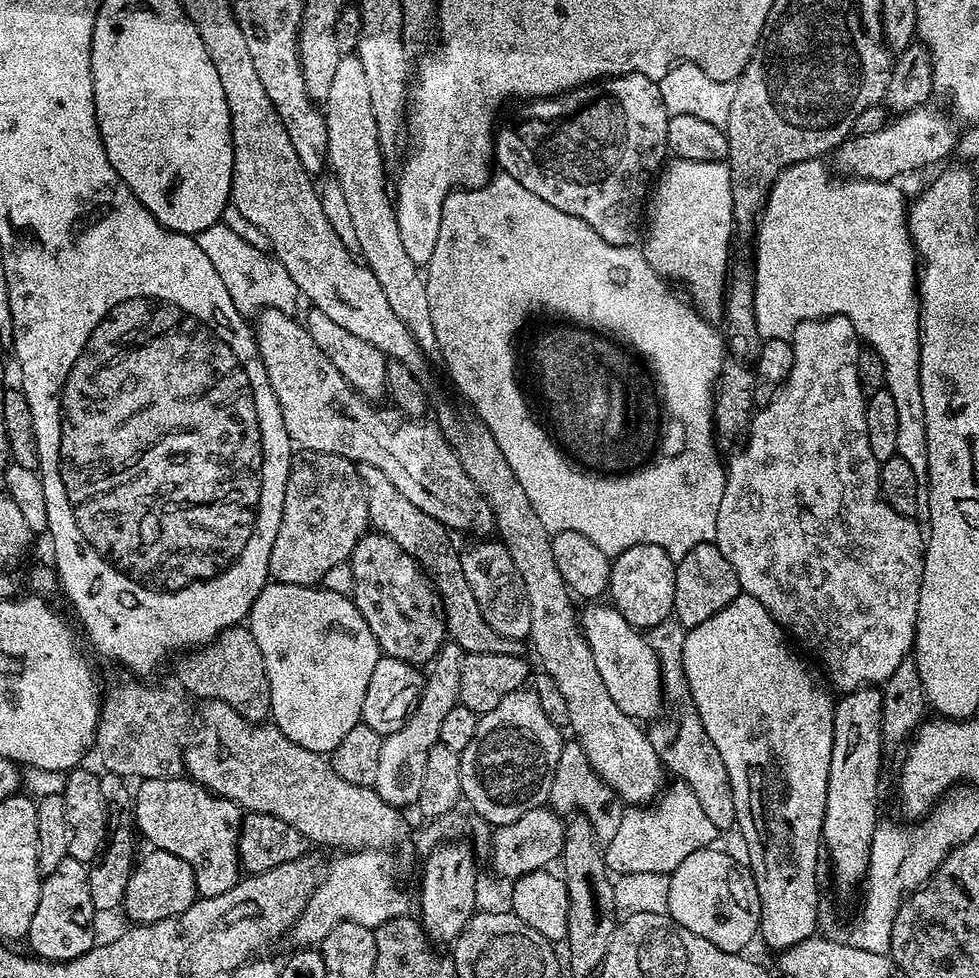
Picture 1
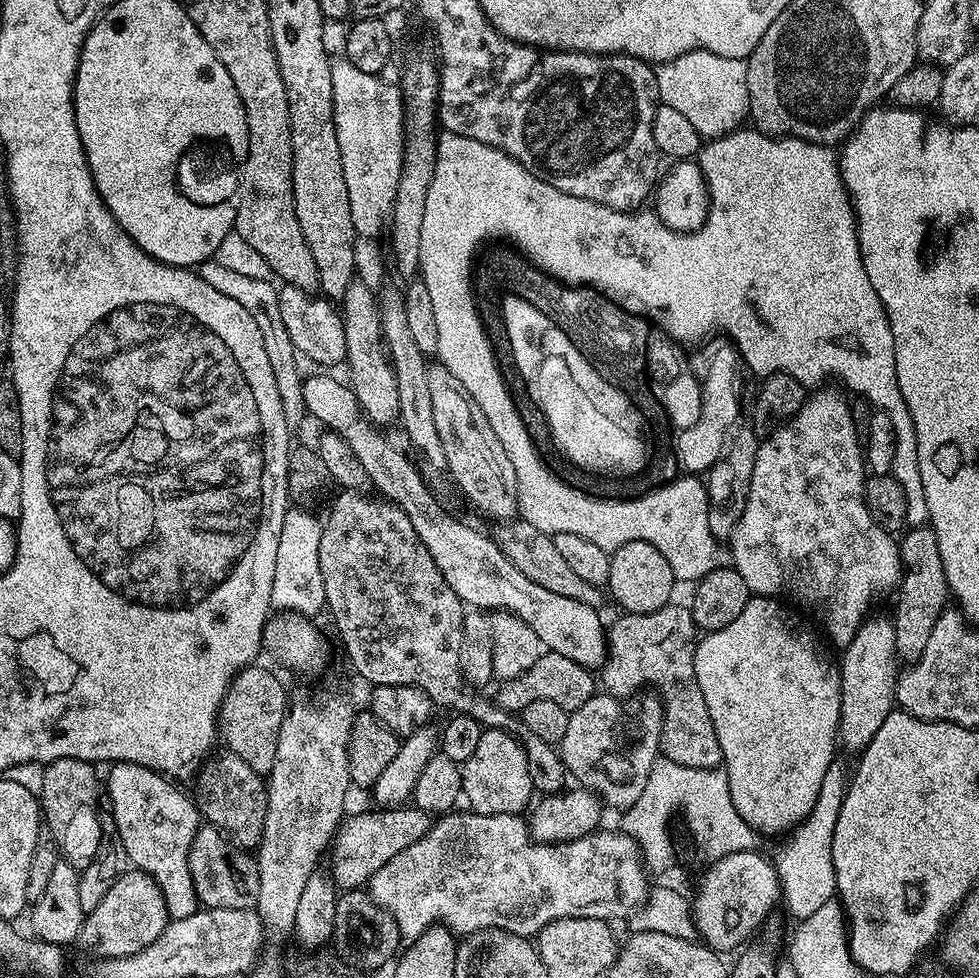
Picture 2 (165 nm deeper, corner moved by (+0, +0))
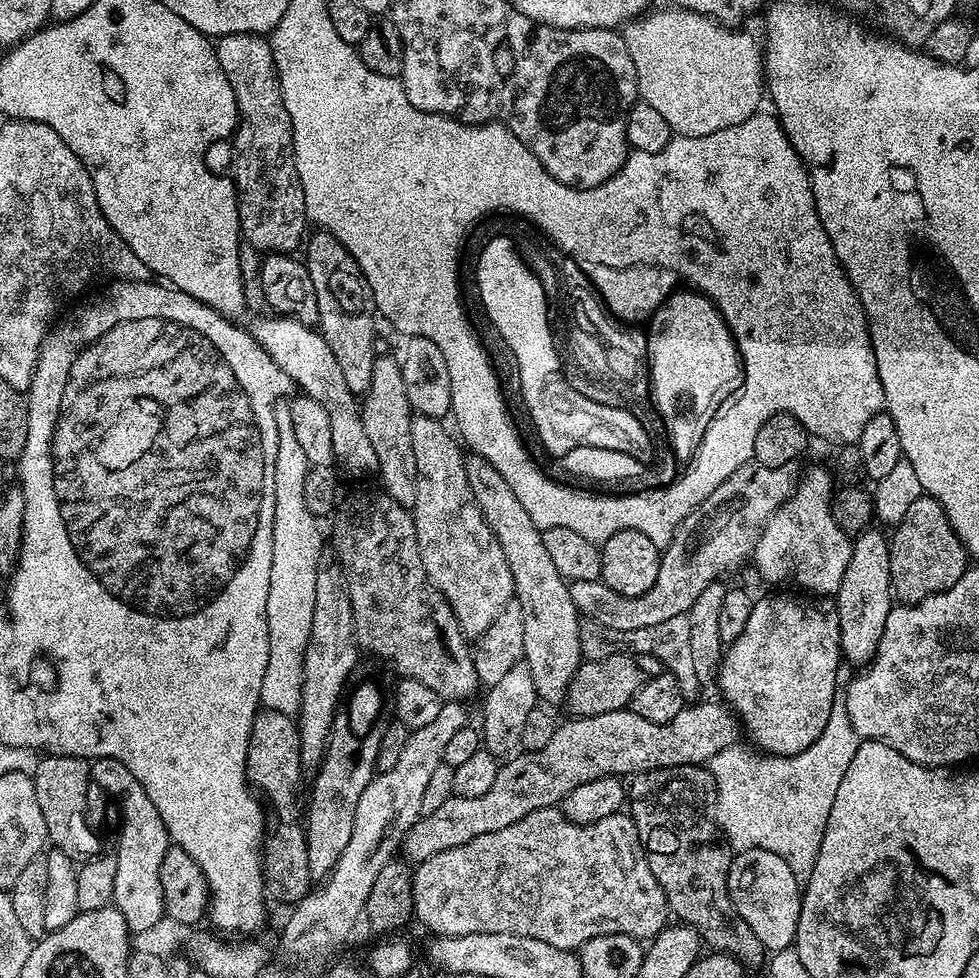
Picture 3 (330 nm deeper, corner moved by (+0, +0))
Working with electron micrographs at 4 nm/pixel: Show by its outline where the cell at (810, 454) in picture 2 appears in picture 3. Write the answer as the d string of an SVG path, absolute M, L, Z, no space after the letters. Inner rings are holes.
M826 467L812 468L808 473L799 477L796 489L792 492L792 497L786 503L780 505L780 509L775 512L766 522L766 526L762 530L762 538L758 538L758 546L754 553L754 565L760 571L760 576L764 580L769 580L772 584L797 584L800 588L805 588L805 593L811 594L816 598L832 598L835 597L838 586L842 586L842 574L846 574L846 562L850 562L850 554L852 553L852 540L849 533L842 531L838 526L838 522L832 513L832 501L834 499L834 476Z

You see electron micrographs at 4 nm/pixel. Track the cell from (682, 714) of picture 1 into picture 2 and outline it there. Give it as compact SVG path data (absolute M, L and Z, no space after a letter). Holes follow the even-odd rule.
M670 602L667 604L662 610L654 610L650 614L634 614L633 612L629 612L627 614L620 614L620 617L617 618L616 621L613 622L613 624L610 624L610 627L607 629L606 635L608 638L608 655L604 657L604 663L602 667L599 669L598 672L598 680L599 683L602 685L603 691L607 693L609 696L614 696L617 698L625 698L624 696L628 696L631 694L631 692L636 692L639 693L641 690L639 688L644 688L649 684L650 687L649 689L654 690L655 695L659 696L660 698L660 704L664 708L664 721L662 722L662 734L660 735L660 750L663 756L666 758L670 758L670 762L678 762L678 766L694 766L696 770L710 770L711 768L718 768L721 767L722 764L722 750L718 746L718 734L714 734L714 722L710 722L710 710L706 710L706 698L702 698L702 689L699 688L698 686L698 678L694 674L694 654L696 653L696 646L698 643L698 629L696 627L696 624L694 621L692 621L692 609L691 607L685 606L684 608L680 604L676 604L677 602Z

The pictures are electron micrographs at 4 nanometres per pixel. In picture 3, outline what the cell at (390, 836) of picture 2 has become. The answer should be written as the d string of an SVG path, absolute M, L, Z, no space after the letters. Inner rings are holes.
M719 699L703 700L689 703L678 714L674 714L670 722L661 724L650 722L628 708L619 708L606 714L568 718L565 724L564 721L557 723L554 738L550 738L550 743L542 746L542 750L521 751L505 759L494 778L494 786L486 790L486 794L478 794L478 798L462 798L453 794L446 802L442 802L442 806L438 806L438 810L434 810L434 814L421 816L416 820L412 829L404 836L403 855L409 861L419 862L426 858L434 858L434 854L442 854L442 850L454 850L454 846L466 846L466 842L471 842L481 834L494 834L506 826L514 826L514 822L526 818L526 814L534 814L534 810L557 807L560 801L566 798L566 794L570 794L570 790L582 786L582 782L594 782L594 778L603 776L628 778L637 772L649 772L655 768L669 768L683 764L707 765L708 760L714 754L718 754L718 750L731 748L739 741L736 739L741 739L742 729L736 713L727 704Z

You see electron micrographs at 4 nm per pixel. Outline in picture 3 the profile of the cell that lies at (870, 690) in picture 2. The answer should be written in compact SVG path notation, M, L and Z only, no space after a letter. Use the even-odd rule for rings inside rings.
M877 530L861 532L852 540L850 562L846 562L846 574L842 574L842 586L838 586L834 597L836 617L840 623L840 650L845 661L859 666L871 664L878 650L878 642L882 642L882 630L886 630L886 618L894 607L894 593L890 578L889 537Z

